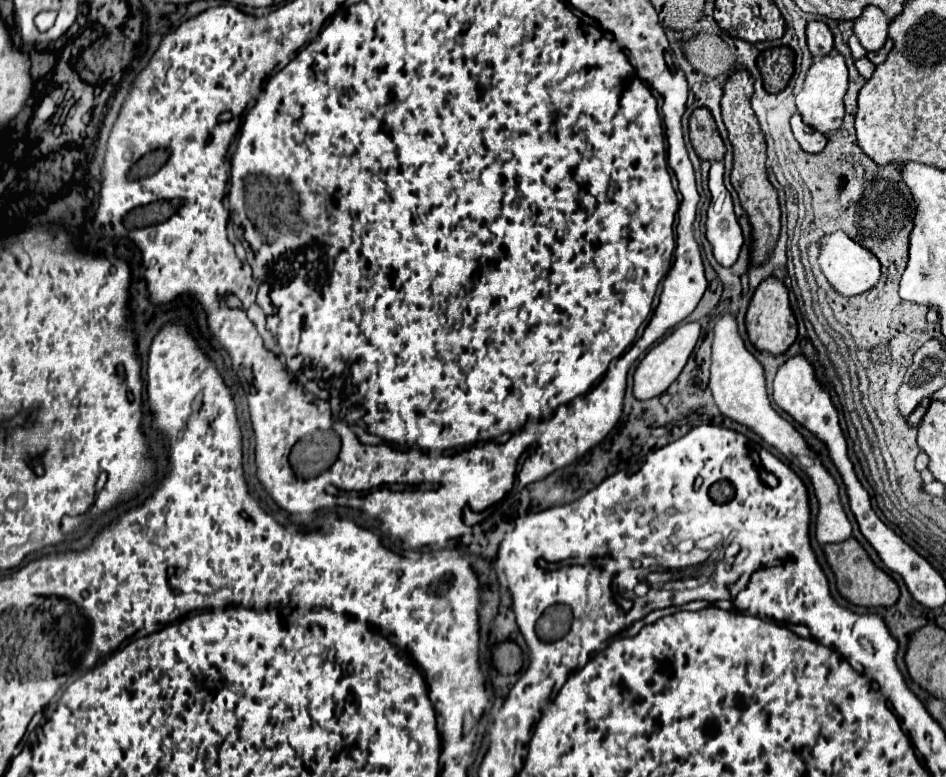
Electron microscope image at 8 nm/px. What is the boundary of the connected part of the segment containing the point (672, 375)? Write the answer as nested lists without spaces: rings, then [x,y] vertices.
[[[686,322],[686,324],[680,324],[676,326],[662,342],[658,342],[642,360],[640,364],[636,366],[634,370],[634,384],[632,384],[632,394],[636,400],[650,400],[654,396],[660,396],[676,378],[678,374],[682,372],[682,368],[686,366],[696,342],[698,342],[698,336],[700,336],[700,324],[698,322]]]

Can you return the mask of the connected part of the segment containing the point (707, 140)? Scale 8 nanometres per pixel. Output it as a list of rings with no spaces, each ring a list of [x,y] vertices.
[[[696,108],[690,116],[690,142],[700,160],[716,162],[726,154],[726,146],[716,130],[714,118],[708,108]]]

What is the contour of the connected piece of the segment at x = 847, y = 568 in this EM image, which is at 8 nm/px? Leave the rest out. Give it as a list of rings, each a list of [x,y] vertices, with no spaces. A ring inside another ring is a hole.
[[[848,538],[838,544],[826,544],[824,554],[826,554],[826,560],[828,560],[834,576],[836,576],[836,588],[842,598],[846,598],[848,602],[852,602],[856,606],[866,606],[866,608],[896,604],[896,600],[900,596],[898,584],[886,572],[882,572],[880,568],[876,568],[872,564],[866,550],[854,538]]]

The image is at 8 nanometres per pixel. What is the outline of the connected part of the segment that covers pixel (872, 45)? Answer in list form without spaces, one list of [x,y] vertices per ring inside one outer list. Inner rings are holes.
[[[868,6],[860,14],[860,18],[854,20],[854,34],[858,36],[860,44],[868,52],[880,50],[888,36],[888,24],[890,24],[890,20],[886,18],[886,14],[880,8]]]

